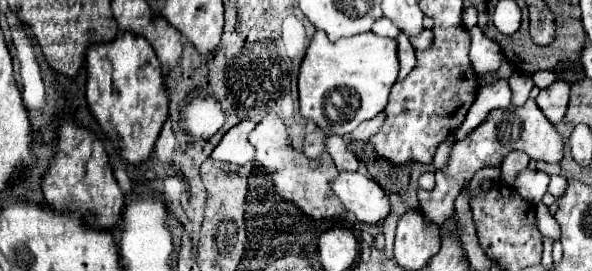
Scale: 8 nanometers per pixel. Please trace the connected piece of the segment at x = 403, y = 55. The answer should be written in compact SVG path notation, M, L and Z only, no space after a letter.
M398 34L396 38L396 44L398 44L398 60L400 60L400 78L404 80L412 68L414 68L414 62L416 62L416 52L410 44L410 40L404 36L404 34Z

